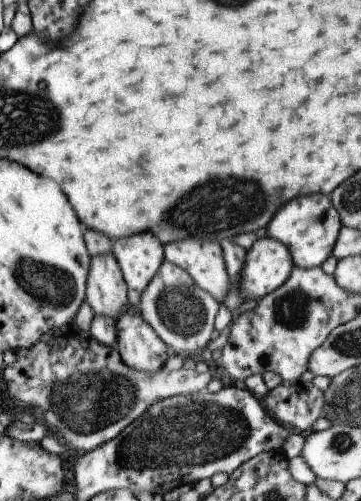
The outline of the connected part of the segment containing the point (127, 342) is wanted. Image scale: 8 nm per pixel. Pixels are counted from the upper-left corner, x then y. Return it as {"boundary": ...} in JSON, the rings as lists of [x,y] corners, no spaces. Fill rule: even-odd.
{"boundary":[[[129,305],[116,323],[121,361],[136,372],[159,373],[171,352],[152,327],[143,321],[139,311]]]}

